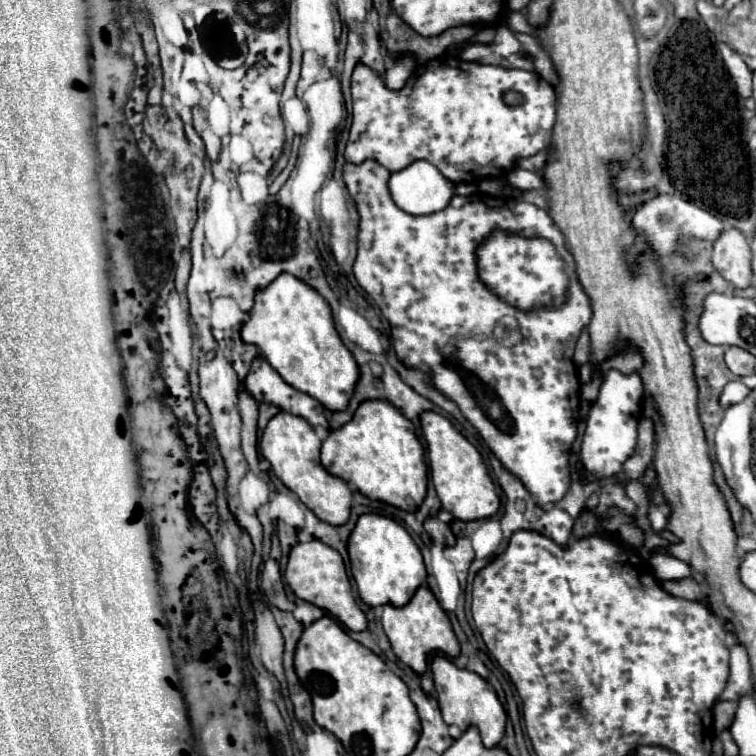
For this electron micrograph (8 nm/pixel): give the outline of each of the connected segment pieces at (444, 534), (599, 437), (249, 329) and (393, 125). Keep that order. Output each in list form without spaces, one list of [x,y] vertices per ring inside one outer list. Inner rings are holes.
[[[429,518],[429,520],[425,522],[425,530],[429,532],[429,536],[431,536],[433,540],[439,540],[439,542],[445,544],[445,546],[453,546],[453,544],[455,544],[455,536],[453,536],[451,528],[449,528],[447,524],[441,524],[437,518]]]
[[[619,370],[605,372],[599,398],[593,402],[589,418],[587,418],[587,430],[581,444],[583,466],[591,474],[595,474],[597,480],[603,480],[621,472],[623,462],[633,454],[637,444],[637,424],[643,412],[641,398],[643,398],[643,384],[637,372],[629,376],[621,374]]]
[[[281,274],[257,292],[249,316],[241,328],[241,338],[247,344],[255,344],[289,386],[319,400],[331,412],[347,408],[359,368],[333,326],[329,304],[311,286],[291,274]]]
[[[439,56],[421,64],[399,92],[389,90],[367,66],[357,66],[351,78],[351,92],[353,124],[345,148],[345,160],[353,164],[377,160],[389,168],[389,172],[397,172],[413,160],[425,158],[451,182],[477,182],[487,176],[505,176],[515,166],[517,158],[533,156],[551,144],[555,124],[555,90],[537,72],[505,70],[491,64],[473,64],[453,56]],[[507,90],[519,92],[523,96],[523,104],[507,106],[503,102],[503,94]]]

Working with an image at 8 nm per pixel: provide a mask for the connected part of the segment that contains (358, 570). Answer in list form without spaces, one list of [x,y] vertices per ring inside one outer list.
[[[363,514],[349,536],[347,550],[359,598],[371,608],[385,604],[401,608],[425,584],[427,572],[421,550],[417,548],[409,532],[391,518],[377,514]]]

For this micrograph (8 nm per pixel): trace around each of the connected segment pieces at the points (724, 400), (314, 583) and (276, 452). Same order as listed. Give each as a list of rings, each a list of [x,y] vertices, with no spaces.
[[[739,380],[729,382],[729,384],[723,388],[721,396],[719,396],[719,404],[721,404],[721,408],[725,410],[725,408],[729,408],[729,404],[741,402],[747,394],[749,394],[749,388],[747,388],[743,382],[739,382]]]
[[[321,540],[297,544],[289,554],[285,580],[287,580],[289,588],[295,592],[297,598],[327,610],[331,616],[335,616],[349,630],[361,632],[361,630],[367,628],[367,618],[353,598],[351,582],[349,582],[349,576],[347,576],[347,570],[345,570],[345,562],[335,548],[323,544]]]
[[[279,412],[273,416],[261,436],[259,442],[263,458],[271,462],[271,468],[275,476],[297,494],[297,498],[323,522],[331,526],[343,526],[349,520],[349,508],[351,508],[351,490],[349,484],[341,478],[335,478],[325,472],[325,468],[319,462],[319,450],[321,440],[317,438],[313,426],[303,420],[301,416],[293,416],[289,412]]]

